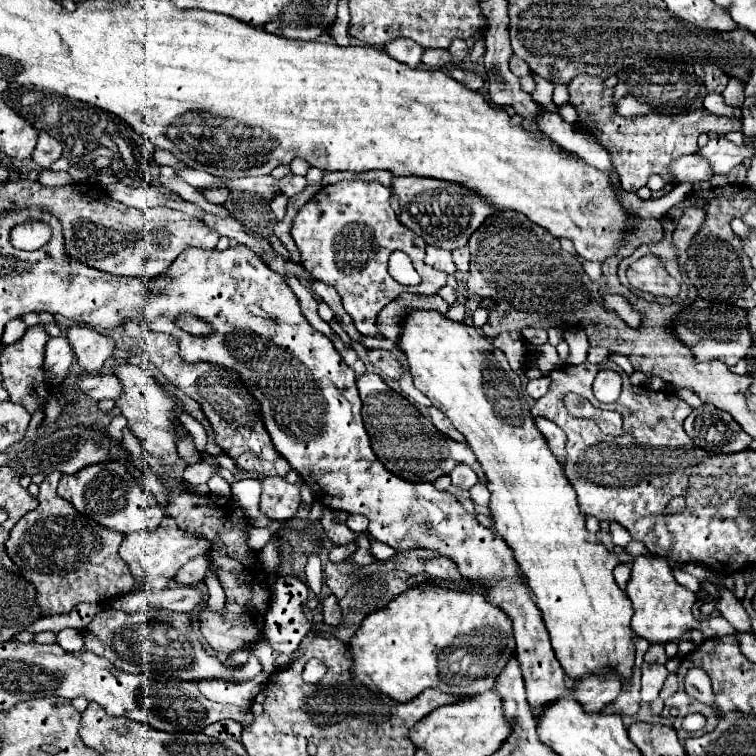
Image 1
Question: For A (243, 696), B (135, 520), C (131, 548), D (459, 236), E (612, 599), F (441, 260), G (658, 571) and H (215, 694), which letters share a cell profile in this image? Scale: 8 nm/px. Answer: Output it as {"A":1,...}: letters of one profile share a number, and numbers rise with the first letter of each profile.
{"A":1,"B":2,"C":3,"D":4,"E":5,"F":6,"G":7,"H":1}

